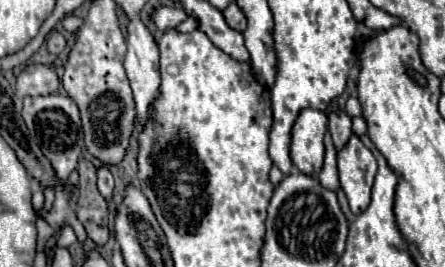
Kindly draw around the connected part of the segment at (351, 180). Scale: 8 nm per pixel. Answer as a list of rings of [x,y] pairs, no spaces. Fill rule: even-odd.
[[[352,134],[348,144],[338,150],[340,186],[344,188],[354,214],[360,214],[370,204],[370,188],[376,168],[376,158],[356,134]]]

